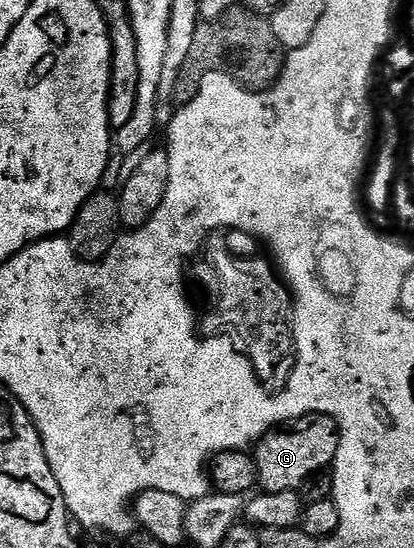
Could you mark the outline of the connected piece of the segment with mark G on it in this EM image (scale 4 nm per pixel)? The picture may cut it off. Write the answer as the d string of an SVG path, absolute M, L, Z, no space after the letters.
M326 414L303 415L293 422L284 423L283 428L270 430L255 446L260 489L267 494L300 491L308 478L332 467L337 461L340 443L341 433L337 422Z

